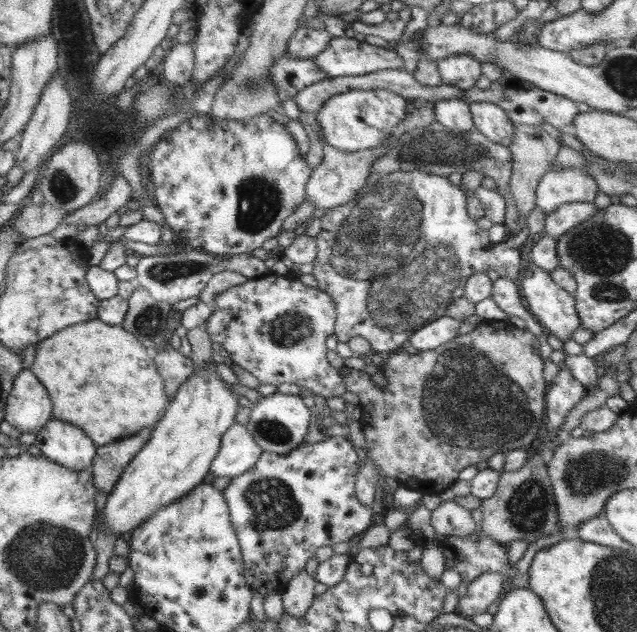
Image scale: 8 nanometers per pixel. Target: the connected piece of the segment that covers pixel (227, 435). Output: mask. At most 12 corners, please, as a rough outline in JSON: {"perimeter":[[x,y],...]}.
{"perimeter":[[234,422],[222,435],[210,472],[240,476],[262,451],[246,427]]}

